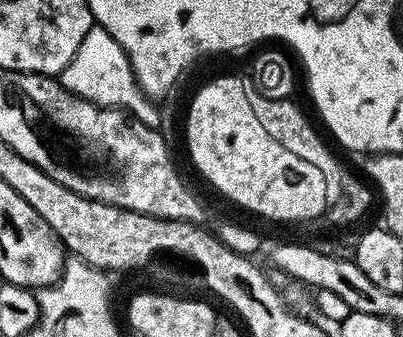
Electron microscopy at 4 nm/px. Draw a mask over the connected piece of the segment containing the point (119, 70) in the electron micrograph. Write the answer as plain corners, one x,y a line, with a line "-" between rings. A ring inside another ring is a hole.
94,23
91,31
87,31
87,39
79,43
79,51
75,51
71,63
67,63
65,70
59,74
59,80
63,88
71,91
76,97
82,97
96,105
120,107
126,113
137,117
139,123
143,123
148,129
160,130
162,128
161,113
153,106
156,104
137,86
137,80
125,49
119,47
115,39
111,39
111,35
102,25

